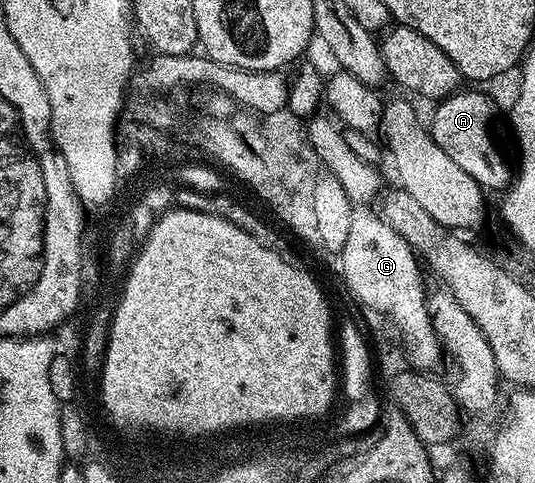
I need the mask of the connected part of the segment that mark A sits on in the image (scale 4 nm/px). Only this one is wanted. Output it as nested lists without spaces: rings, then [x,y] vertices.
[[[479,88],[468,89],[472,90],[461,89],[449,98],[441,98],[435,103],[436,111],[432,114],[432,122],[430,121],[430,133],[438,148],[442,148],[442,152],[446,152],[450,160],[460,165],[462,172],[474,176],[481,188],[500,192],[509,185],[510,174],[508,178],[508,162],[504,159],[499,144],[492,139],[492,121],[498,115],[498,109],[490,96]]]

